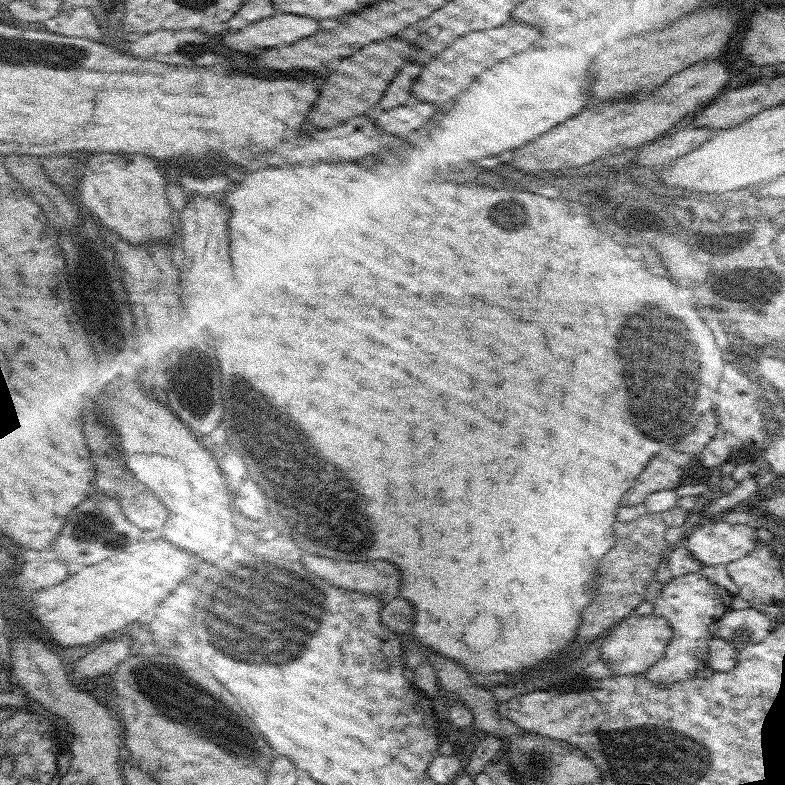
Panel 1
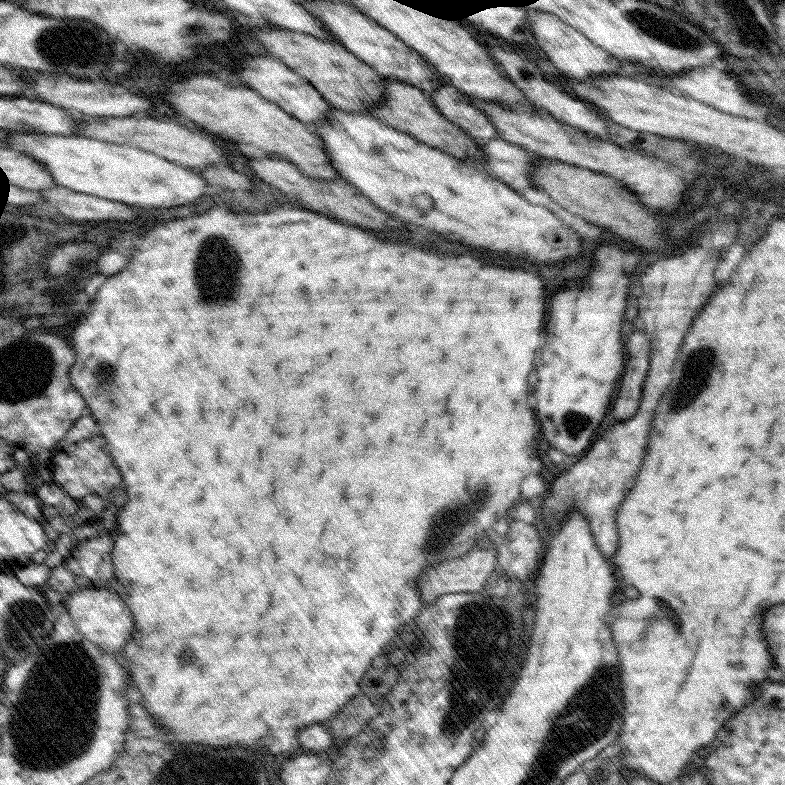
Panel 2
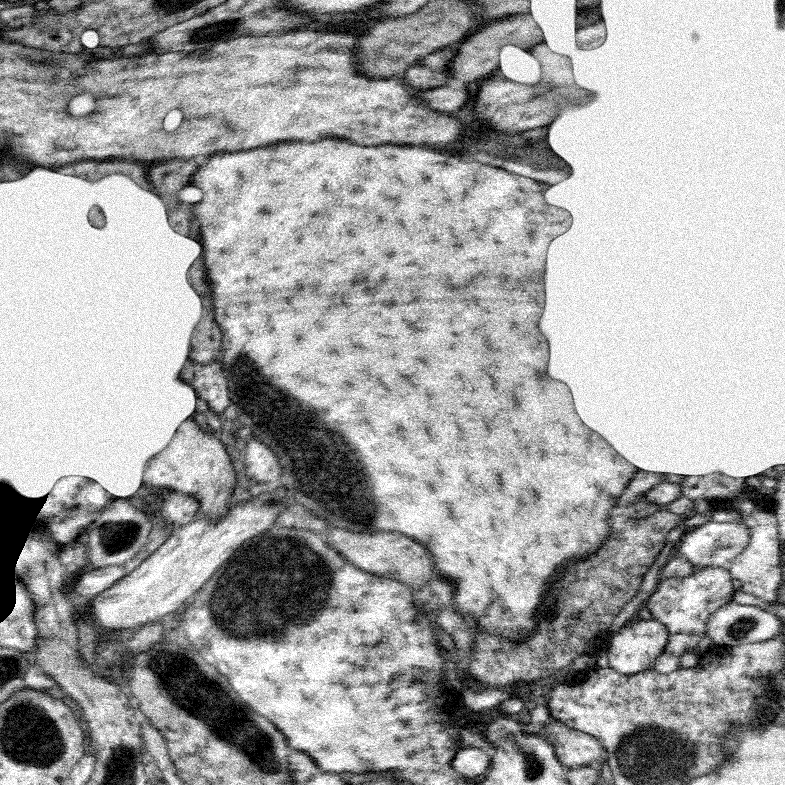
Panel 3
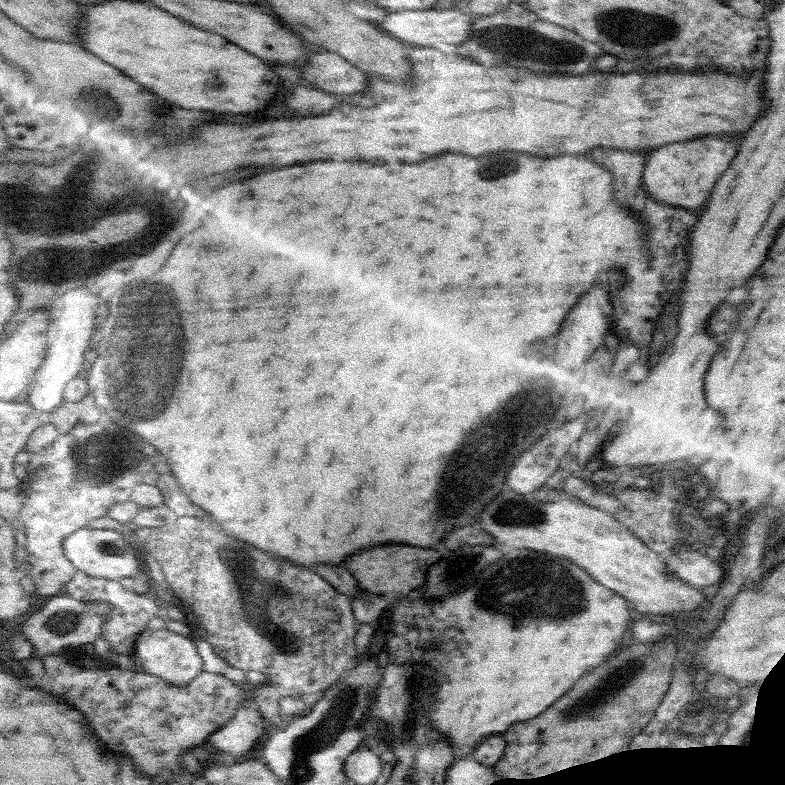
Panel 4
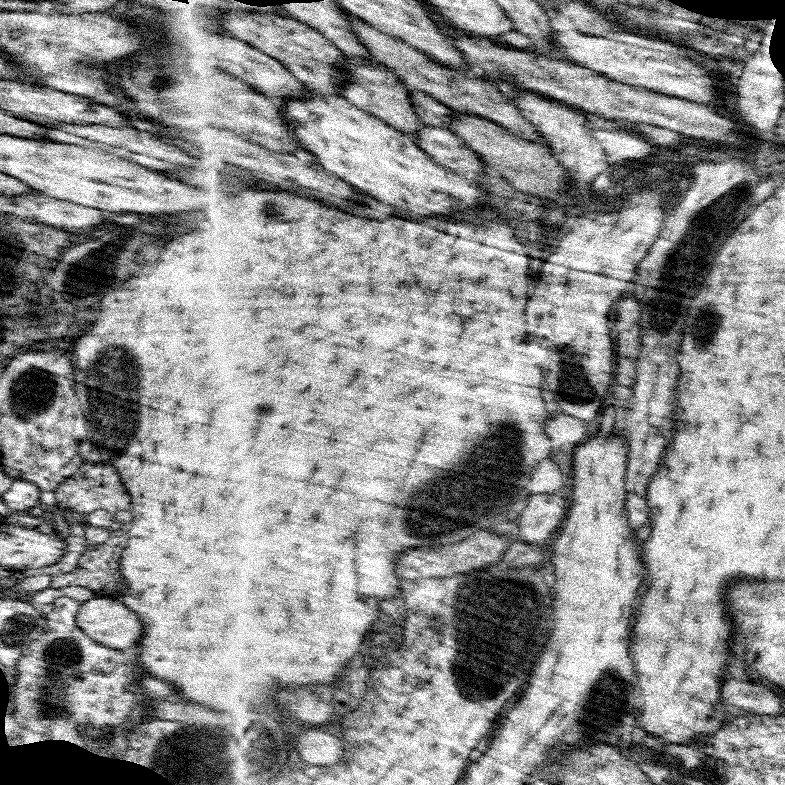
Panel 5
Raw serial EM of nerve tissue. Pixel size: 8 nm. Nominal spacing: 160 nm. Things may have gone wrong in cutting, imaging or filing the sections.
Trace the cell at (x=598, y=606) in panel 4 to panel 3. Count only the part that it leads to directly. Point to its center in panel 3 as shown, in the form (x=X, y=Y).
(x=344, y=665)

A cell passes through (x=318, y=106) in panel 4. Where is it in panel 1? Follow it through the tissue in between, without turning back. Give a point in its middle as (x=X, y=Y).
(x=398, y=121)

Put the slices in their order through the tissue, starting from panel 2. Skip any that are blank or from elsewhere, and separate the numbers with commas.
2, 5, 1, 3, 4

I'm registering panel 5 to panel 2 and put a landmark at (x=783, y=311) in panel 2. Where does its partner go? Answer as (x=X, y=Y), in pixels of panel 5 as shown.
(x=771, y=290)

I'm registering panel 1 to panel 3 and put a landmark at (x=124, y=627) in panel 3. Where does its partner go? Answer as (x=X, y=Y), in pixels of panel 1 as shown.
(x=99, y=627)

